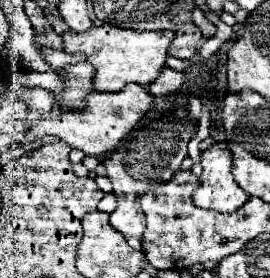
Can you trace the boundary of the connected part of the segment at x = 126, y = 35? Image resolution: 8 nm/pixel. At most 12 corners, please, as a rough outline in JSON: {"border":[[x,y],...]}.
{"border":[[112,24],[66,32],[86,54],[98,92],[152,84],[166,68],[172,30]]}

